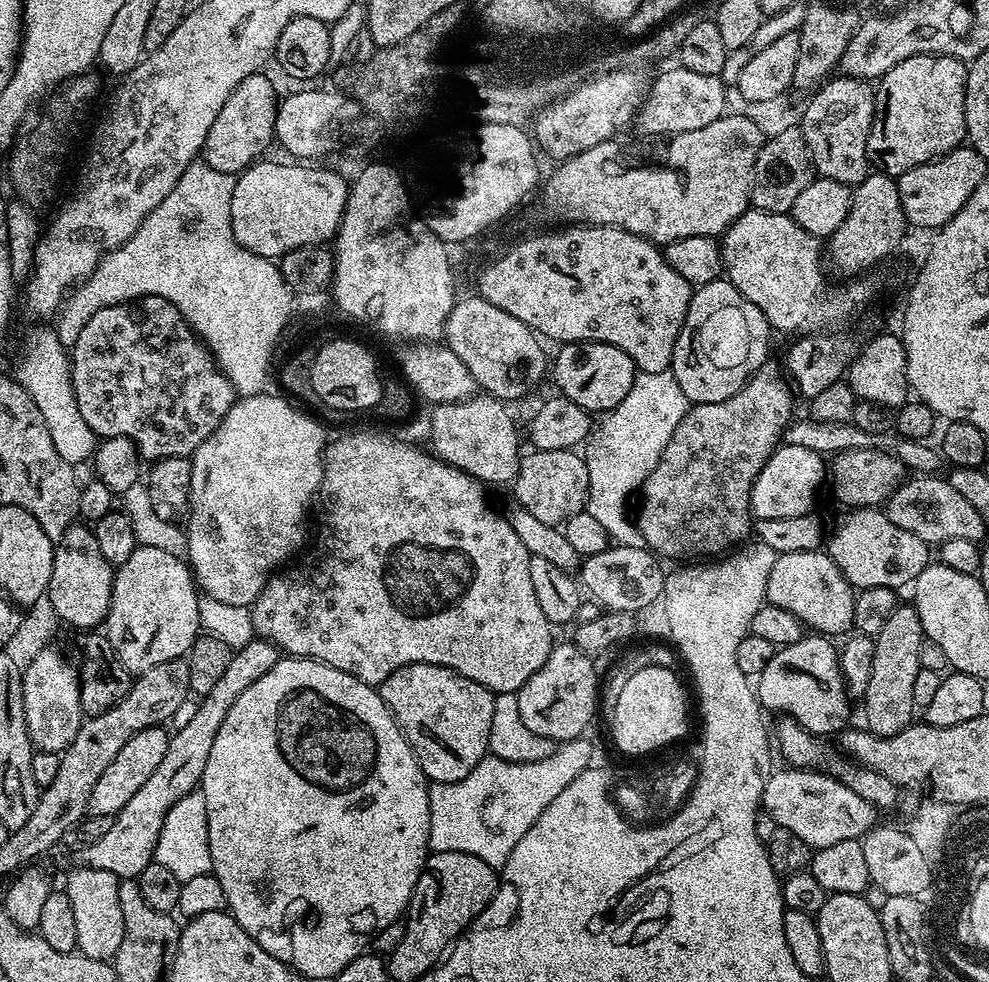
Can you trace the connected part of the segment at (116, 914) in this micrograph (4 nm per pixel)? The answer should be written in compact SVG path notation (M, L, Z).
M83 866L73 867L68 876L66 891L70 906L74 909L74 922L78 933L76 947L80 955L95 960L111 961L118 946L122 946L124 923L122 922L122 905L118 902L118 886L121 879L110 870L94 870Z

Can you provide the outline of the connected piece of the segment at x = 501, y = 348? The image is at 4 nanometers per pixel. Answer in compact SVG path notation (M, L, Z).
M472 294L465 300L464 297L457 299L455 306L450 310L450 318L446 318L442 340L447 348L454 350L454 354L458 354L458 358L462 358L466 370L474 374L477 385L487 395L503 402L511 402L510 400L516 400L519 396L534 391L539 386L540 379L543 376L545 379L546 369L550 364L549 357L544 357L544 348L540 345L541 337L528 328L526 322L518 322L514 314L506 314L506 310L498 310L494 302L486 302L486 298L478 294Z

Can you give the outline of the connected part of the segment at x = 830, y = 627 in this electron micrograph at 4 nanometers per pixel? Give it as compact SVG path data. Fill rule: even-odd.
M817 550L815 552L791 552L790 554L779 554L774 562L774 570L770 570L768 579L767 603L774 606L782 606L782 610L790 610L794 618L798 618L805 626L816 634L823 634L829 638L836 638L839 632L847 633L853 627L854 602L856 592L847 578L834 566L834 562L828 557L827 551Z

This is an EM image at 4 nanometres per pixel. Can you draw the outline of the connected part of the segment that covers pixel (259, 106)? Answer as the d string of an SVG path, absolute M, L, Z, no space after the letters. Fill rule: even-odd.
M259 71L250 78L242 78L238 86L226 98L222 110L218 110L218 118L214 118L214 126L210 126L210 134L206 134L206 142L202 149L203 163L210 165L222 174L236 176L249 168L257 158L265 155L264 147L273 143L276 134L276 109L278 95L276 88Z

